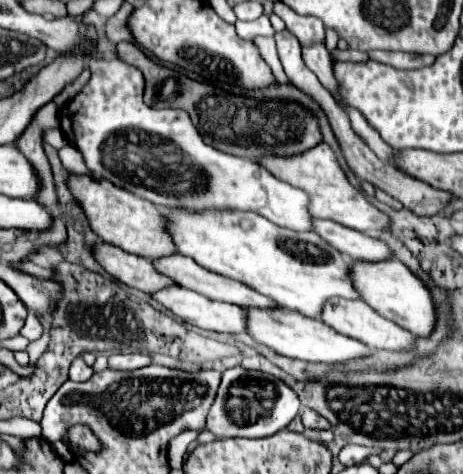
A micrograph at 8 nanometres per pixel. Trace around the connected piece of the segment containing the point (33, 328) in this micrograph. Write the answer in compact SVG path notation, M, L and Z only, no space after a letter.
M32 312L28 314L28 318L26 318L26 326L22 326L20 334L22 334L24 338L28 338L28 340L36 340L36 338L40 338L40 334L42 334L42 326L40 326L38 318L36 318Z

